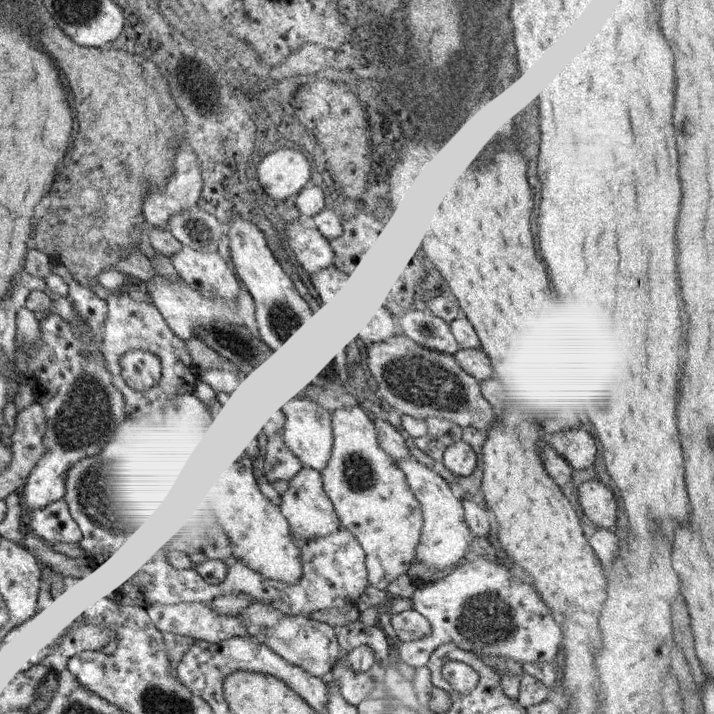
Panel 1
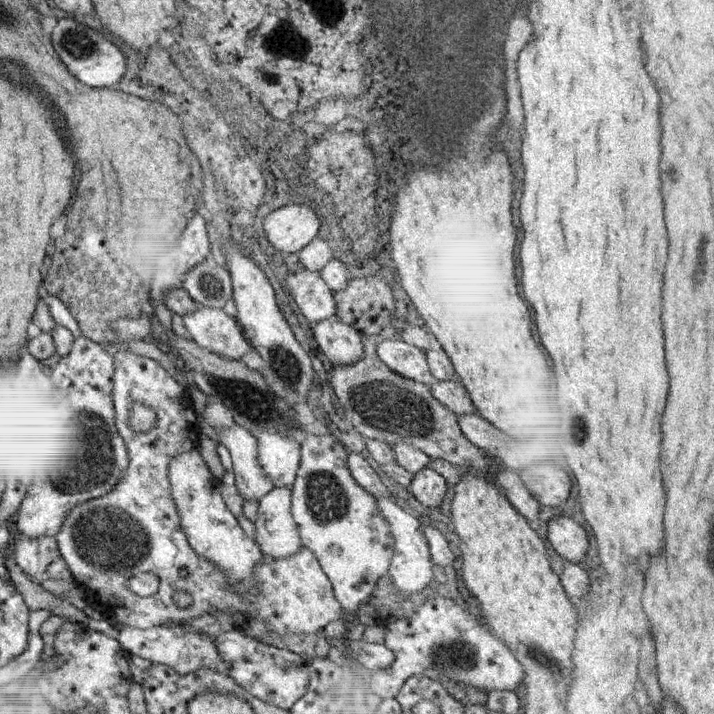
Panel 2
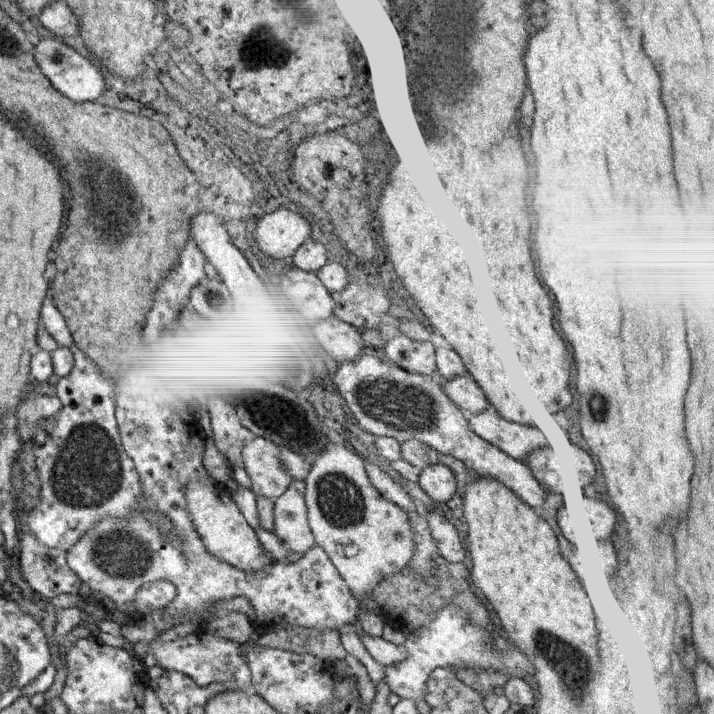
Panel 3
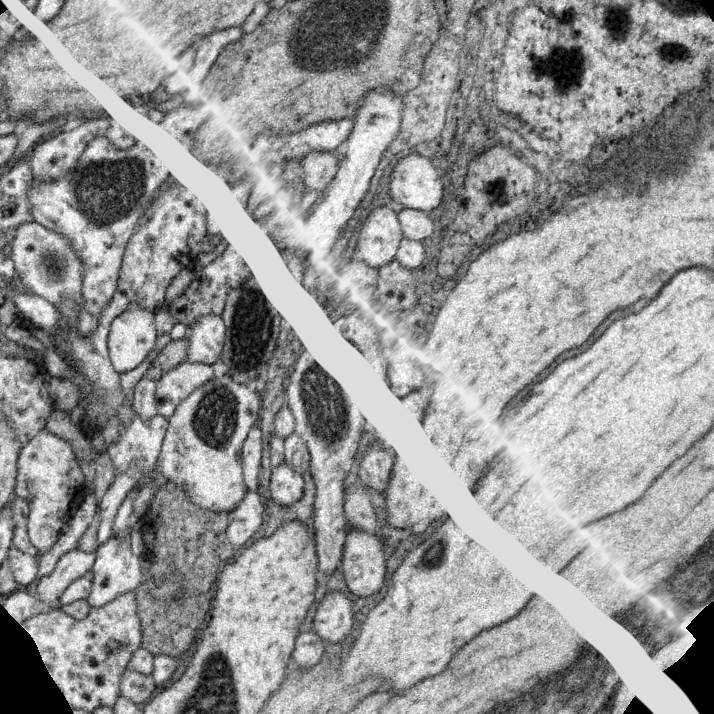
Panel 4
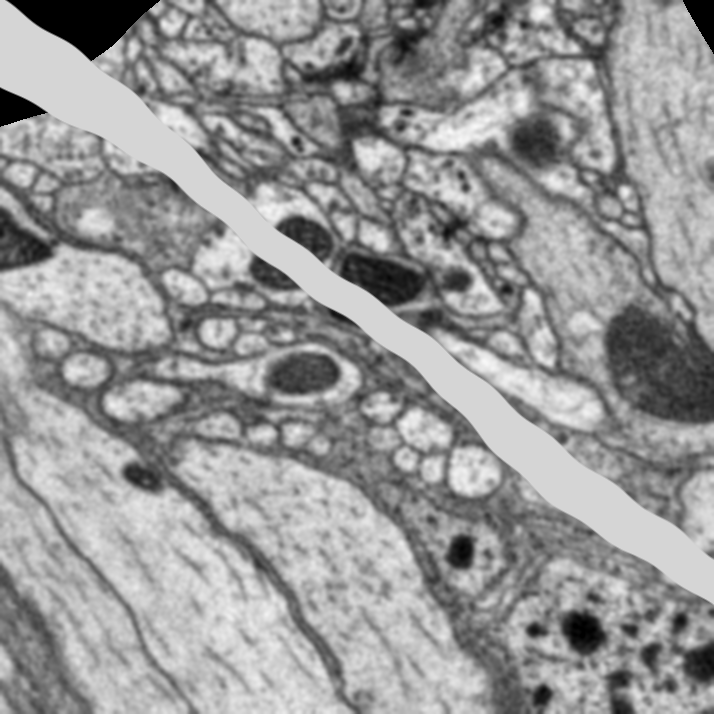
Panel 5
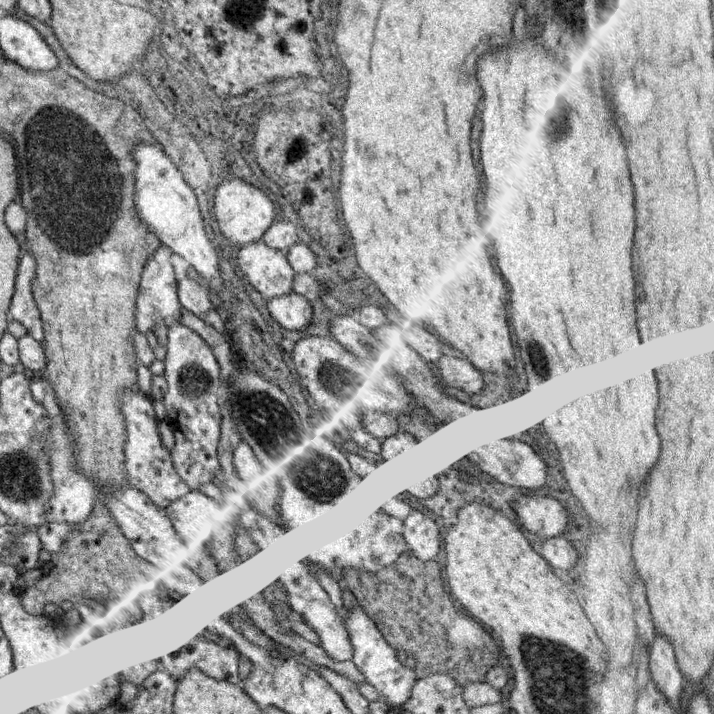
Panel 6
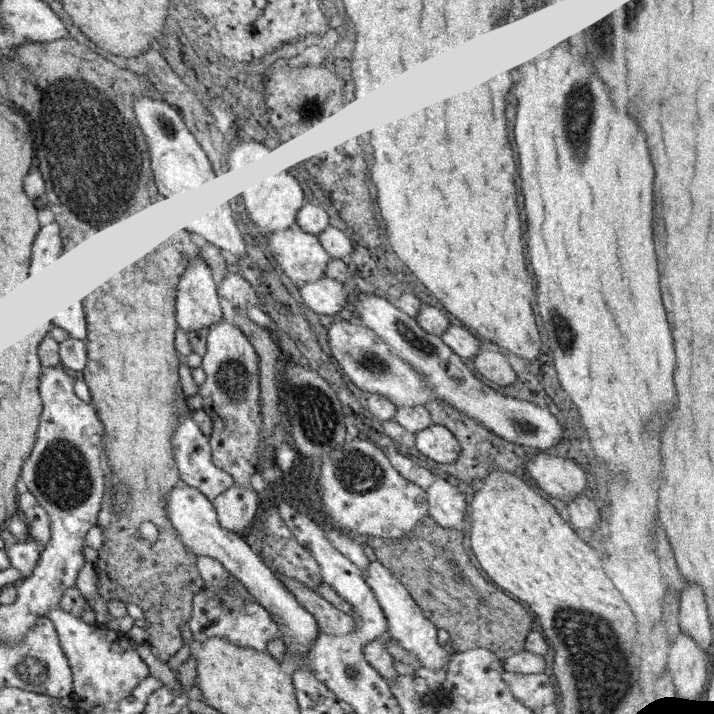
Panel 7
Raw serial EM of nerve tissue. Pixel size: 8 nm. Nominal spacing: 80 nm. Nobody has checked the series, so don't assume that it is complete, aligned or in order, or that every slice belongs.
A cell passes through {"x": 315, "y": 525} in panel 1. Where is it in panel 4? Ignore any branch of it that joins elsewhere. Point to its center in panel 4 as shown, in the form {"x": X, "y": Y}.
{"x": 188, "y": 377}

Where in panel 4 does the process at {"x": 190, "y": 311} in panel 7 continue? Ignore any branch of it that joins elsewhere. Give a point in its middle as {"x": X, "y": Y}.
{"x": 327, "y": 137}

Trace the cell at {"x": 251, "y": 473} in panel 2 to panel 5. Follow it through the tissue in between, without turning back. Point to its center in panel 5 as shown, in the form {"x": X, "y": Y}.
{"x": 371, "y": 235}

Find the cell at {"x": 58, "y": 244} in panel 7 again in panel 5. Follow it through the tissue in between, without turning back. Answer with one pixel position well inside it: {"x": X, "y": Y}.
{"x": 503, "y": 119}

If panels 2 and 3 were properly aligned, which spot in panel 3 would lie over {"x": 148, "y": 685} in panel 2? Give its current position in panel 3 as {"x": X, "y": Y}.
{"x": 168, "y": 695}

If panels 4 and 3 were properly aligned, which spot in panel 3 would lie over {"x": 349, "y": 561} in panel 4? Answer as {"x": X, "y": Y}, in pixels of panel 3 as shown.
{"x": 535, "y": 474}

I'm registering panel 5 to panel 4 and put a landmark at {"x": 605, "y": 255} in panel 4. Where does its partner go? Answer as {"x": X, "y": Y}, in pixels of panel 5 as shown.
{"x": 387, "y": 653}

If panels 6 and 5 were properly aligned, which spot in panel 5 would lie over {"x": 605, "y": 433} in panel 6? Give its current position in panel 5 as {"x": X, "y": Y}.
{"x": 80, "y": 472}

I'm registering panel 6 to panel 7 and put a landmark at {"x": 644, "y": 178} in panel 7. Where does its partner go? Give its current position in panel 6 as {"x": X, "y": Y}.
{"x": 620, "y": 198}

